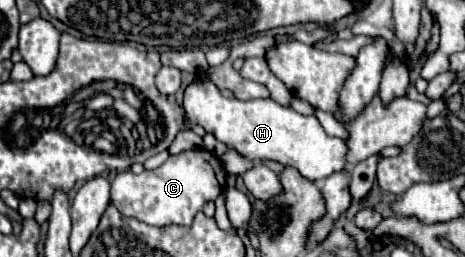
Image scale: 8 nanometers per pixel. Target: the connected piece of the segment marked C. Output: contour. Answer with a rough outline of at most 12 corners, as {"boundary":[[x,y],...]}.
{"boundary":[[206,149],[118,173],[110,203],[148,225],[190,225],[224,187]]}

